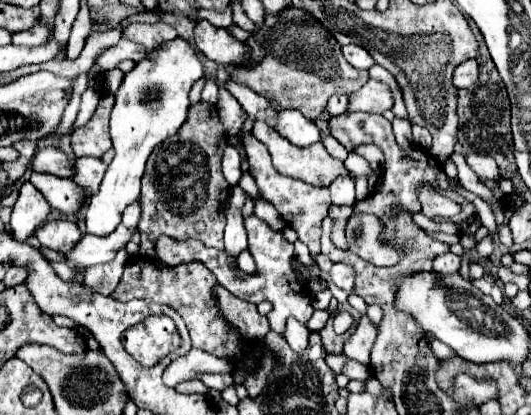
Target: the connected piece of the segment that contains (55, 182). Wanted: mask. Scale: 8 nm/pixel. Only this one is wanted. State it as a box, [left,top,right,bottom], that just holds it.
[29,172,89,216]

